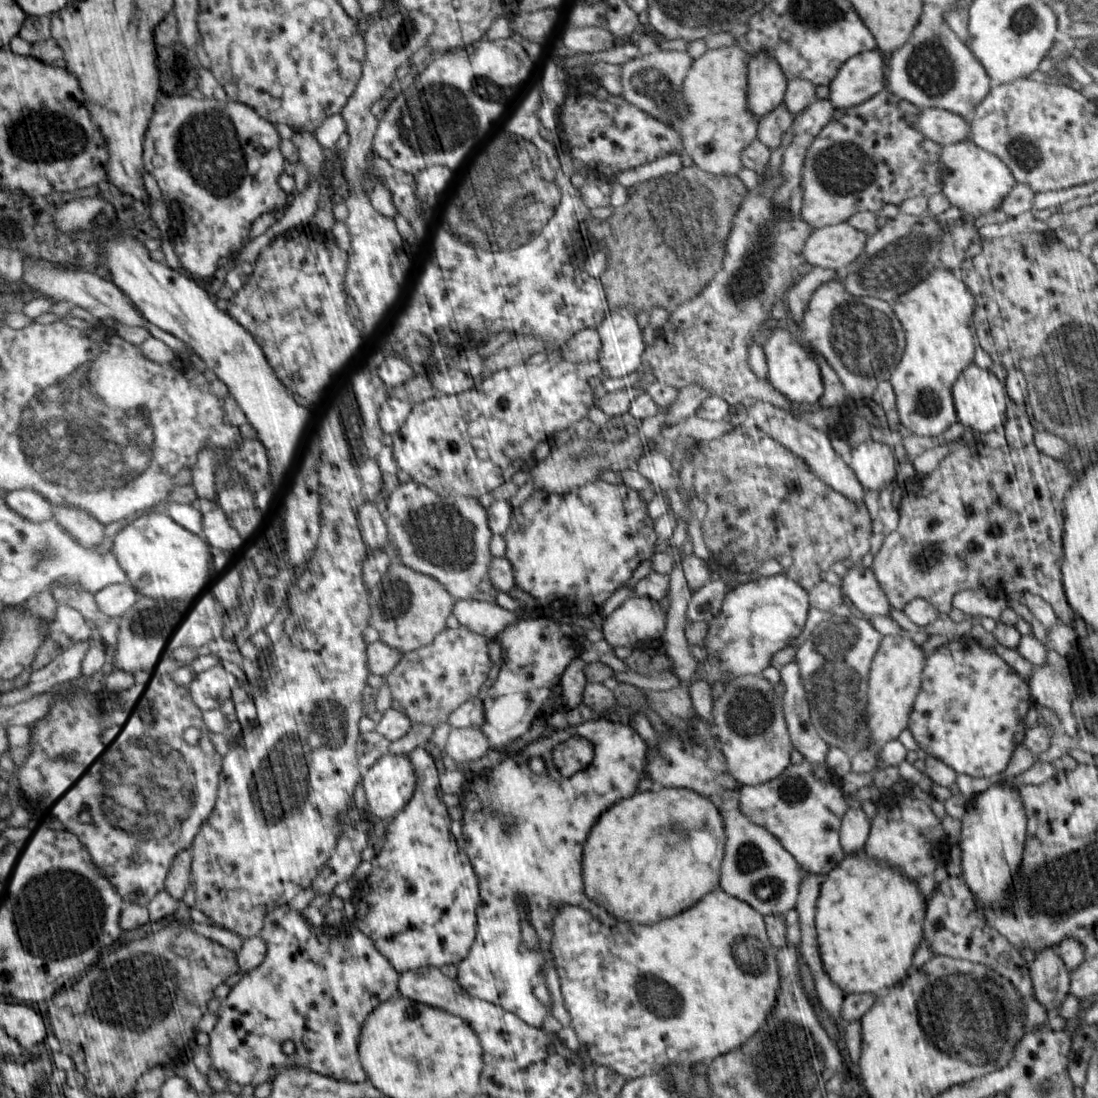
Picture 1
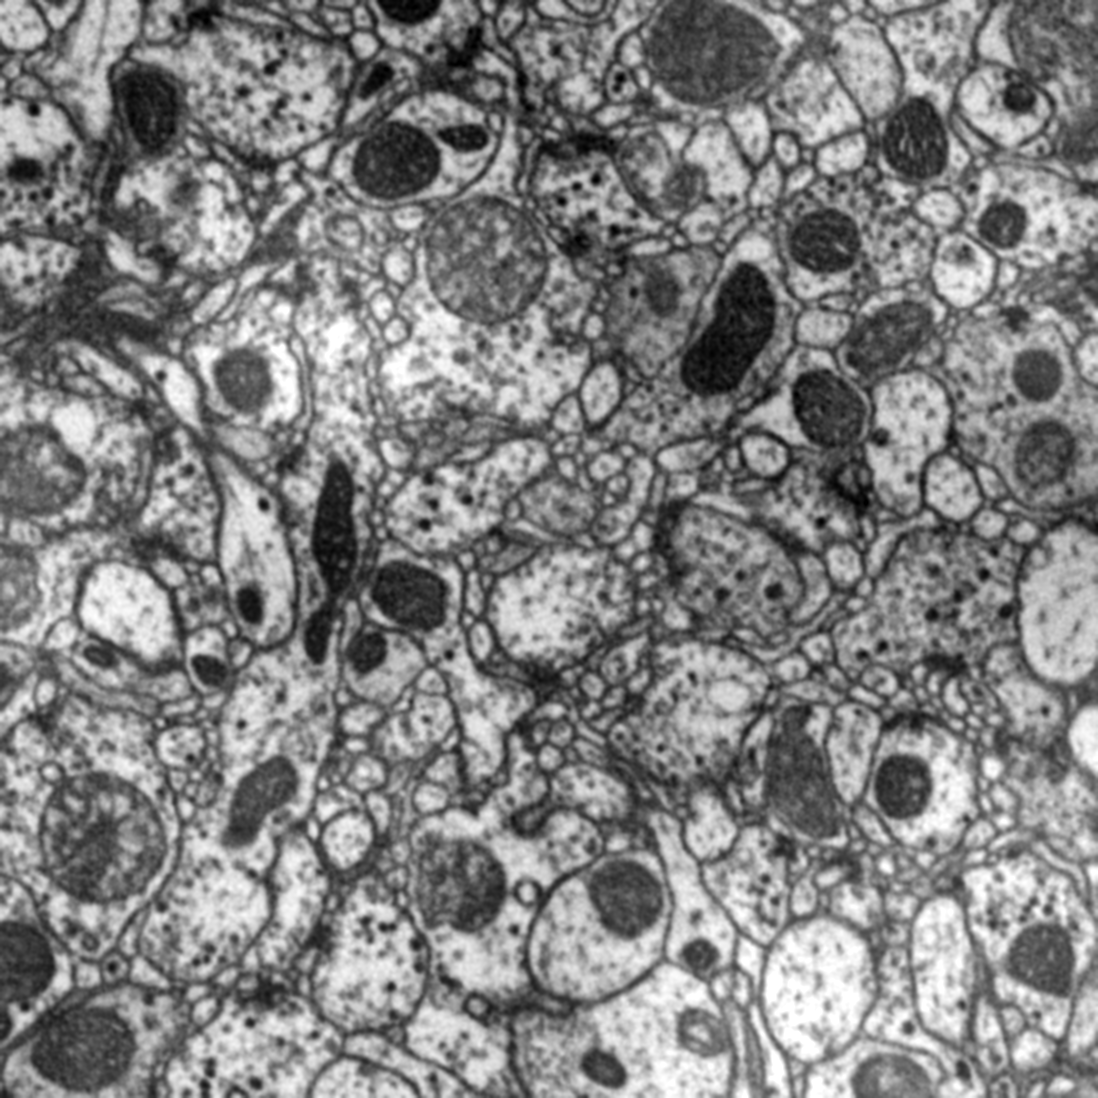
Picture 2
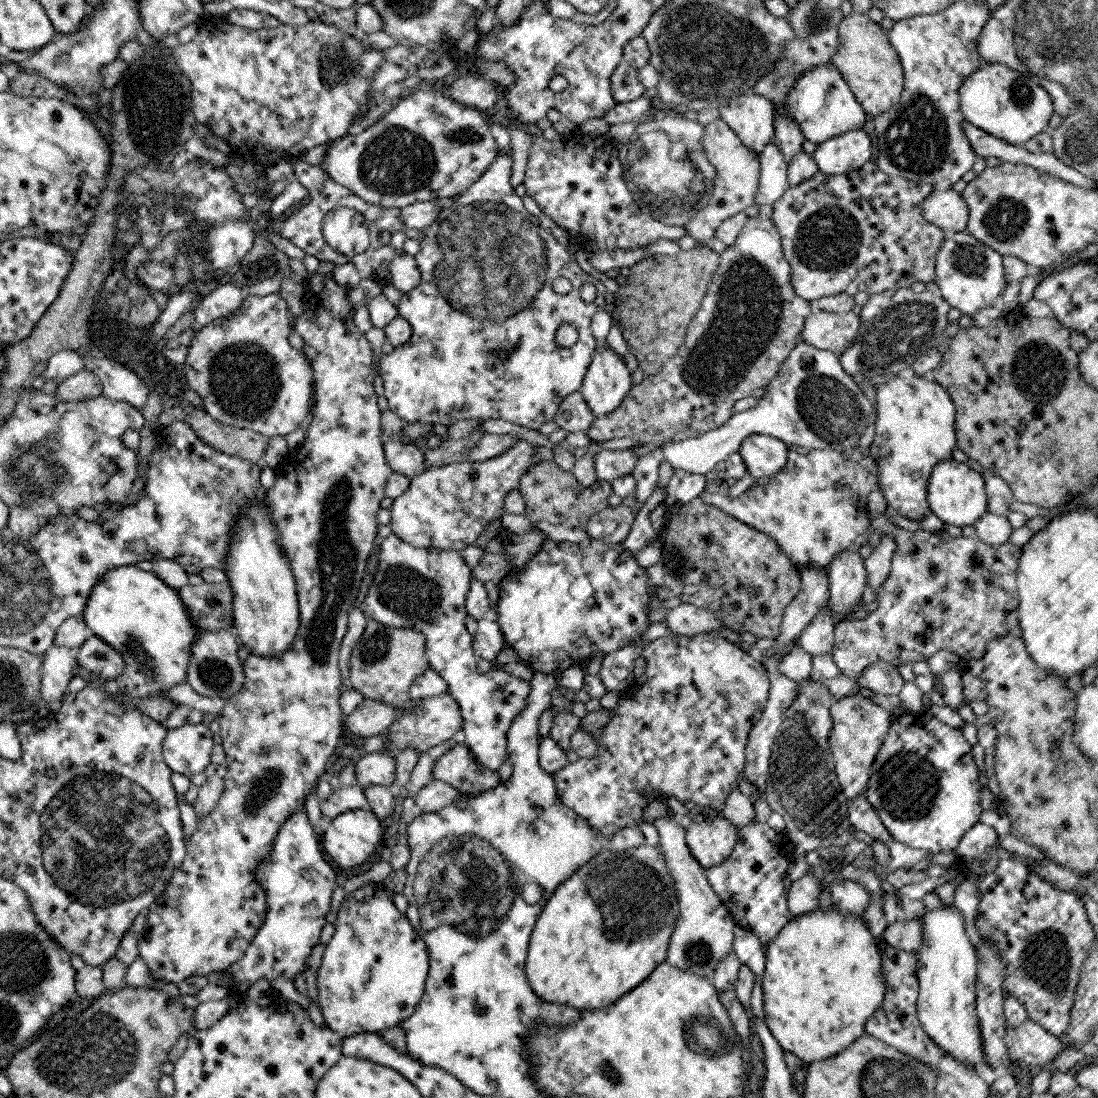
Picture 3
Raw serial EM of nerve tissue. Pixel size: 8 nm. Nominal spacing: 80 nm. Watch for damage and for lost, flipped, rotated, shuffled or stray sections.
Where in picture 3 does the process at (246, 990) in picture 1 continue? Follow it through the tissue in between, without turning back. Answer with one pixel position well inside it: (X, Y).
(248, 1085)

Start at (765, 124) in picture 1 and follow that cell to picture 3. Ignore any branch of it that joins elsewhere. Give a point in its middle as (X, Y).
(773, 170)

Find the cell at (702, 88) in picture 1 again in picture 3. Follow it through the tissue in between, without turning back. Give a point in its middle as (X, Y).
(737, 170)

